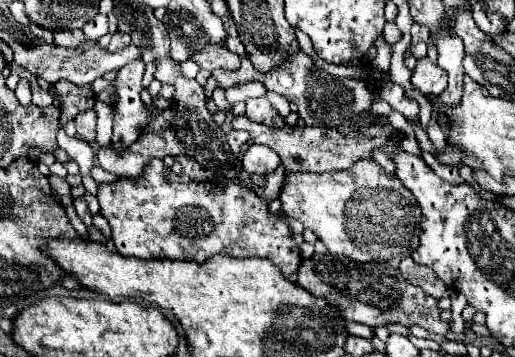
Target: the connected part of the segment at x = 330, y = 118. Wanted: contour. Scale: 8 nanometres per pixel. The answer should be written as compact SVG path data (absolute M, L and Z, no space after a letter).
M303 51L297 53L299 59L295 59L293 63L285 63L283 67L275 69L269 75L263 75L259 71L253 69L251 61L247 57L243 57L239 71L225 71L225 69L213 69L211 75L215 77L217 85L221 89L227 89L231 85L237 83L245 83L245 81L261 81L265 83L265 87L269 91L275 91L283 97L289 97L293 101L297 101L299 105L299 117L305 121L305 125L315 125L315 127L341 127L345 125L355 113L361 111L369 111L371 103L375 101L375 89L371 89L365 81L359 79L337 79L331 77L329 73L317 69L311 61L309 55L305 55Z

